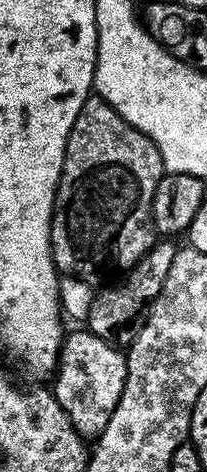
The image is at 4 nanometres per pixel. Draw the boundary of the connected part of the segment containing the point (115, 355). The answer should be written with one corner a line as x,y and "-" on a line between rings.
80,330
66,337
63,347
59,350
59,367
54,373
53,391
61,410
67,412
69,422
79,431
84,438
98,438
109,426
109,418
113,410
117,410
117,402
125,390
125,378
127,377
127,357
116,345
97,338
97,334

